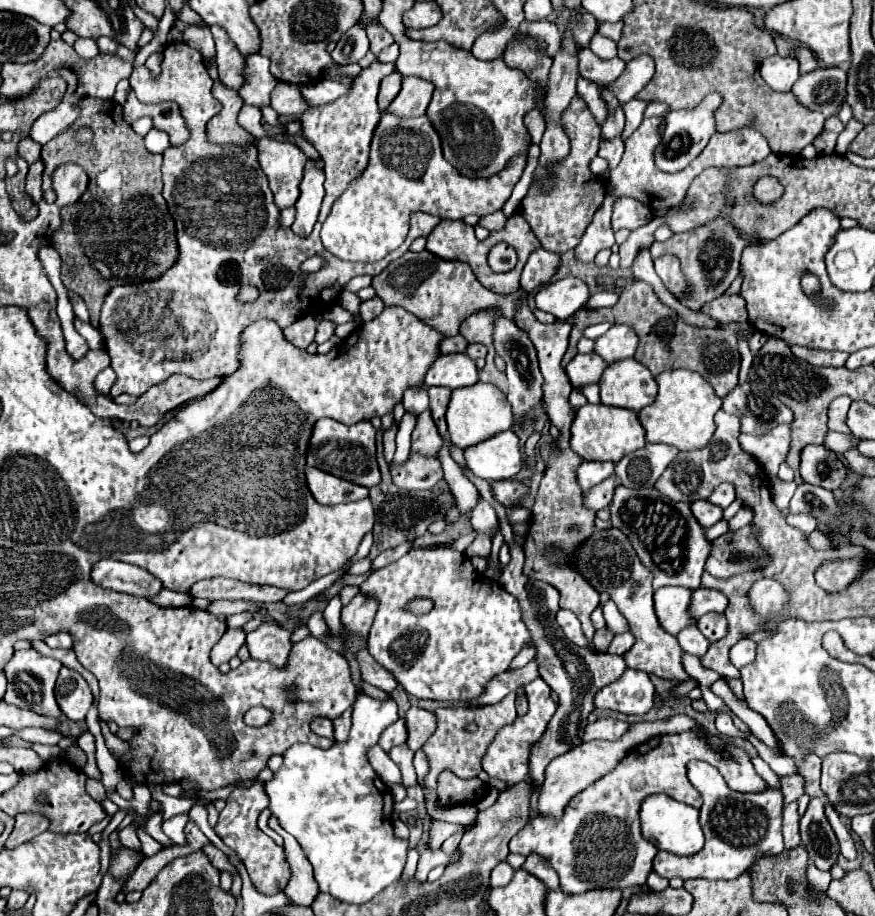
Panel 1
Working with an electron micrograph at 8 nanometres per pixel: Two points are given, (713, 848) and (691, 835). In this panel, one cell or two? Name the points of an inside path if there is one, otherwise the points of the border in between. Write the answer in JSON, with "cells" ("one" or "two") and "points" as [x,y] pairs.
{"cells":"two","points":[[659,850],[664,850],[680,857],[689,857],[699,853],[705,843],[704,832],[699,822],[699,810]]}

